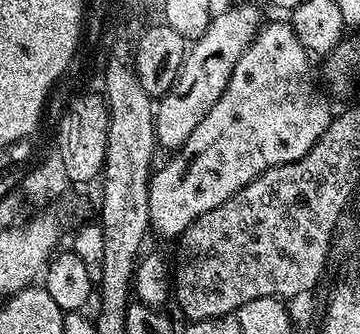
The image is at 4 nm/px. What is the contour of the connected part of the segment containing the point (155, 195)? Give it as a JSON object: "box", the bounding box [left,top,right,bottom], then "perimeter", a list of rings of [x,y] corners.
{"box":[148,20,334,238],"perimeter":[[[287,20],[261,24],[258,35],[250,47],[246,47],[242,59],[238,59],[230,75],[230,83],[226,83],[226,91],[222,91],[222,99],[218,99],[218,103],[210,107],[206,119],[194,127],[183,149],[169,156],[172,158],[153,172],[148,182],[148,224],[153,234],[179,238],[186,227],[198,219],[198,215],[206,215],[206,211],[214,211],[214,207],[226,203],[226,199],[242,191],[242,187],[262,175],[262,171],[302,159],[302,155],[306,155],[306,151],[318,143],[318,139],[330,127],[334,110],[312,82],[311,60],[313,58],[302,47]]]}

